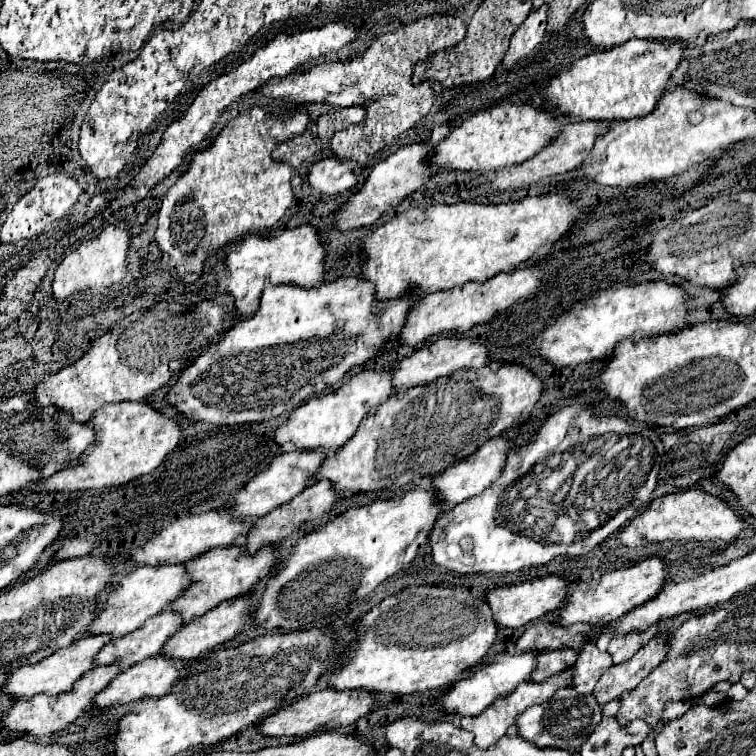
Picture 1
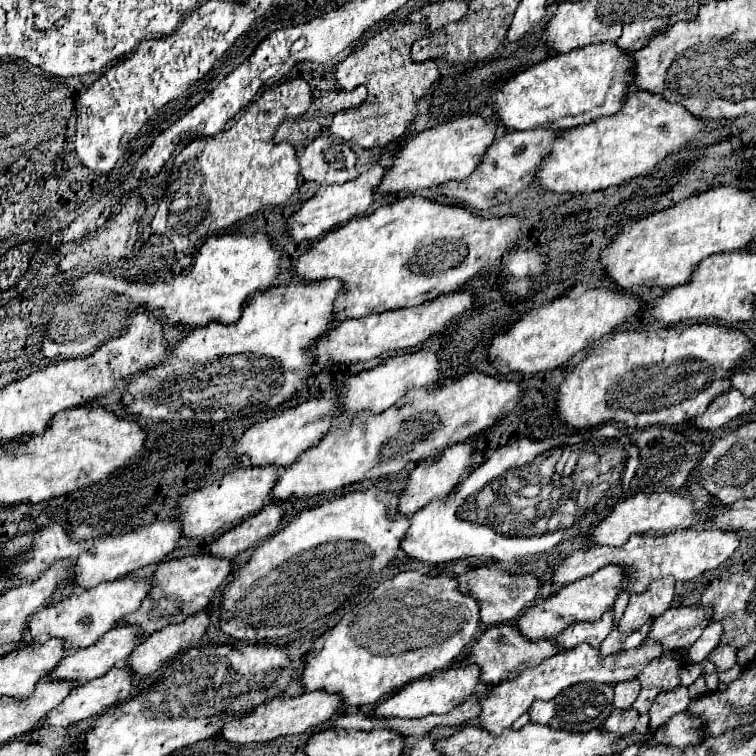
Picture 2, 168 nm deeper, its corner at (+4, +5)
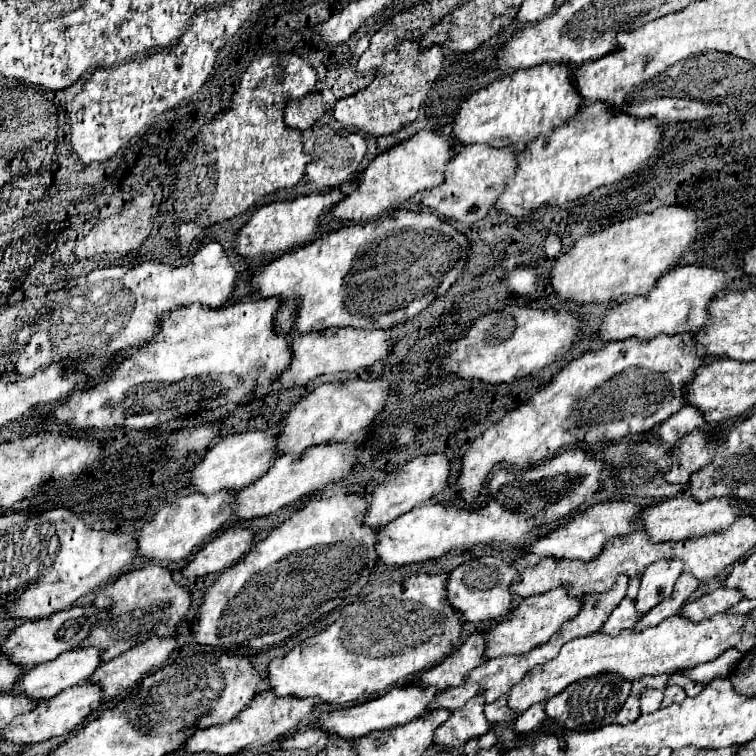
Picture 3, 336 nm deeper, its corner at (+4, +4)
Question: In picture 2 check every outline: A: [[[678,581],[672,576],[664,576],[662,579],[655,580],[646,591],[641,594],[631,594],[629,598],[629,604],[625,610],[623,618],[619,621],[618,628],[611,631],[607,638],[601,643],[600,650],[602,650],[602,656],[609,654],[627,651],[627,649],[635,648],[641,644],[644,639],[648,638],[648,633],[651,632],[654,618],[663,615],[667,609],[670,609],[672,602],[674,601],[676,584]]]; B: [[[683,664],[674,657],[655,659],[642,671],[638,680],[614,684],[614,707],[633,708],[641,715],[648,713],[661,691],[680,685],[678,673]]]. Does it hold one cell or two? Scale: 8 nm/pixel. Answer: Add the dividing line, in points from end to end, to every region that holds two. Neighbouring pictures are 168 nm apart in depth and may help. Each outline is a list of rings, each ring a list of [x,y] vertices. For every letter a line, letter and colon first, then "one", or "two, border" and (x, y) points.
A: two, border (653, 618), (651, 617), (631, 632), (625, 632), (617, 628)
B: two, border (639, 680), (640, 691), (630, 705), (631, 707)

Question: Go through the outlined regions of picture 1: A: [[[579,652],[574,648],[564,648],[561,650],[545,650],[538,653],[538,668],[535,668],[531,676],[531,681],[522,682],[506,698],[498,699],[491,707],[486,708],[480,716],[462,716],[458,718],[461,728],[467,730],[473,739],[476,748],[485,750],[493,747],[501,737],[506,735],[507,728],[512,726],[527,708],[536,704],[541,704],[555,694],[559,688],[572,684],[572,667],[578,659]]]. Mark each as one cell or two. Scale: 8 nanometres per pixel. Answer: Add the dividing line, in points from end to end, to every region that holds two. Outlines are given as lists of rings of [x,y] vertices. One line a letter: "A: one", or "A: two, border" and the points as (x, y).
A: two, border (570, 670), (546, 682), (531, 681)

